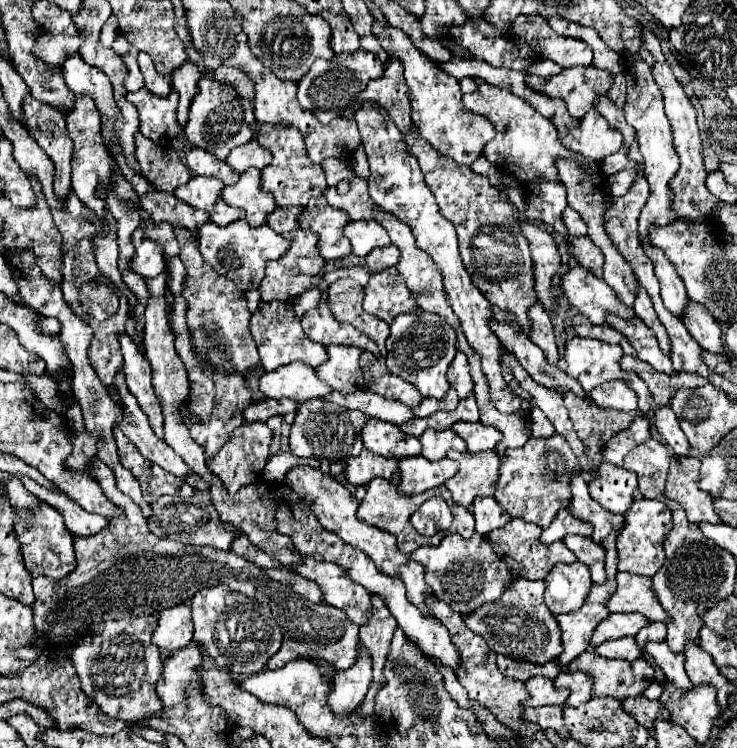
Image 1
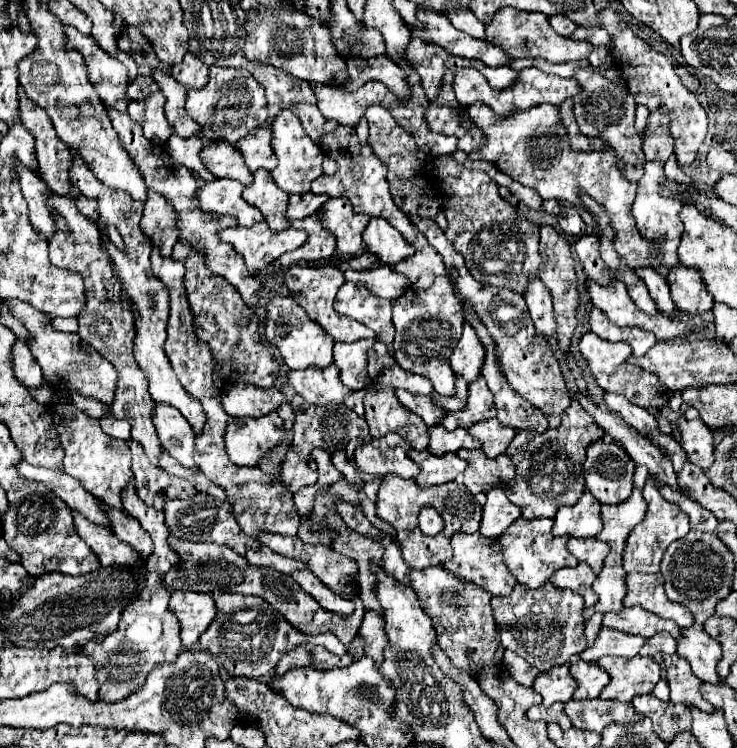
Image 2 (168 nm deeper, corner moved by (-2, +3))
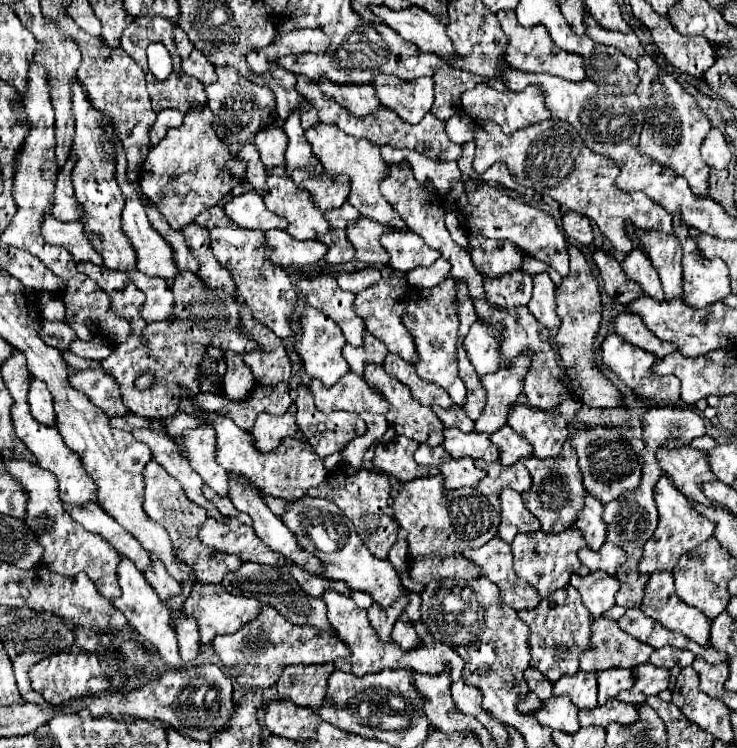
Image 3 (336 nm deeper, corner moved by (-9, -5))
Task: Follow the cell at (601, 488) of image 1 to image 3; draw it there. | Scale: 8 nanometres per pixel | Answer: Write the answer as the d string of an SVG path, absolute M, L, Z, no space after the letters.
M596 426L596 428L580 428L572 436L576 454L578 454L578 468L584 476L584 488L590 496L608 504L618 500L624 492L636 490L640 484L640 464L636 452L620 438L616 428Z

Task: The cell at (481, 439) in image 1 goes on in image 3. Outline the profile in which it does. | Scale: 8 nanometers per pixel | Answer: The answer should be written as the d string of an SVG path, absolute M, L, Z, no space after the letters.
M502 426L498 432L494 432L490 436L490 442L498 448L500 464L504 466L510 466L522 458L532 456L532 446L522 436L518 436L510 426Z

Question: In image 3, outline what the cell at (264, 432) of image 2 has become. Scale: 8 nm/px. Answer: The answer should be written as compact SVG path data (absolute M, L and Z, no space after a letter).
M286 412L282 416L260 414L256 418L254 428L250 430L254 438L254 448L262 454L276 450L284 438L294 438L296 432L298 432L298 426L296 426L294 412Z

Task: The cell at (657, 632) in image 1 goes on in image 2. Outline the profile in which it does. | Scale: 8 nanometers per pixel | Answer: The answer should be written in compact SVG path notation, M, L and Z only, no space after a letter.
M661 632L643 644L639 654L641 656L657 656L657 654L675 654L675 652L677 652L677 642L669 634Z

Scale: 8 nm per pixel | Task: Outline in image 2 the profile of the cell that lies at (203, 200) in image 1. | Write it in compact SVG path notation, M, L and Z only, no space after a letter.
M215 180L197 190L199 208L213 214L231 214L239 220L239 226L253 226L255 222L263 222L263 214L259 208L247 204L241 196L245 186L235 180Z

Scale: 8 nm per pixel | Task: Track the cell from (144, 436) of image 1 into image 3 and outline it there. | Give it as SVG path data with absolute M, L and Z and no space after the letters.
M204 486L204 496L220 510L220 514L224 514L224 516L230 516L230 518L240 518L244 524L248 524L250 526L250 518L246 516L246 514L242 514L242 512L238 512L236 508L234 508L234 504L232 504L232 500L228 498L228 496L218 496L214 490L210 490L208 486Z

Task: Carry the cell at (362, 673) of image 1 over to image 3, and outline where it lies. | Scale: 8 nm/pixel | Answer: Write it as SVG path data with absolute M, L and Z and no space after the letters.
M400 598L400 602L392 604L388 610L382 610L378 604L372 604L368 608L368 618L370 618L370 624L374 626L374 630L378 630L378 636L382 640L390 640L390 630L392 630L392 624L394 620L398 618L402 606L406 604L406 598Z

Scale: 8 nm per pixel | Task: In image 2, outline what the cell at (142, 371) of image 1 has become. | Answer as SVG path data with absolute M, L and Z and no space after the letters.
M157 404L153 414L159 440L163 442L163 448L179 460L183 466L195 470L193 450L195 450L195 432L191 430L189 422L175 410L173 406Z

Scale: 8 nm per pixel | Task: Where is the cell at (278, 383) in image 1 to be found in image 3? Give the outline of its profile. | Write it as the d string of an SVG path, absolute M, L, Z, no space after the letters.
M346 374L334 386L322 386L322 382L312 380L310 392L314 396L316 408L324 414L346 410L346 412L372 412L372 414L386 414L386 400L380 394L374 394L364 378L356 374Z

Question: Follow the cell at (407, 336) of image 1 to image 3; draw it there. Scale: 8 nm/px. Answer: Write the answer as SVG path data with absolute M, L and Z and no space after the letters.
M446 278L444 282L440 282L434 288L414 290L412 298L408 300L406 310L402 314L402 324L412 334L414 344L416 344L416 352L420 356L420 360L414 364L416 374L422 380L442 386L450 394L450 398L456 406L464 406L466 388L458 376L458 358L456 358L460 320L458 320L458 298L456 298L454 284L456 282L452 278Z

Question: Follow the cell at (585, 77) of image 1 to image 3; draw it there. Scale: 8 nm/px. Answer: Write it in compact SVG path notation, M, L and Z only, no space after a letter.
M480 82L480 84L476 84L476 88L462 94L462 110L474 120L494 120L496 124L502 126L504 134L512 134L520 128L526 128L530 124L552 118L550 110L544 104L544 92L540 86L528 86L522 92L510 92L510 90L496 92L490 84Z

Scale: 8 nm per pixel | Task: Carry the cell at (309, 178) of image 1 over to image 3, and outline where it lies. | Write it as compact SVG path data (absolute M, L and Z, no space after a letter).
M290 114L288 120L284 122L284 132L288 136L288 146L286 146L286 176L292 176L294 170L308 170L314 176L318 176L324 166L318 160L318 156L312 152L310 142L304 136L304 130L300 126L298 114Z

